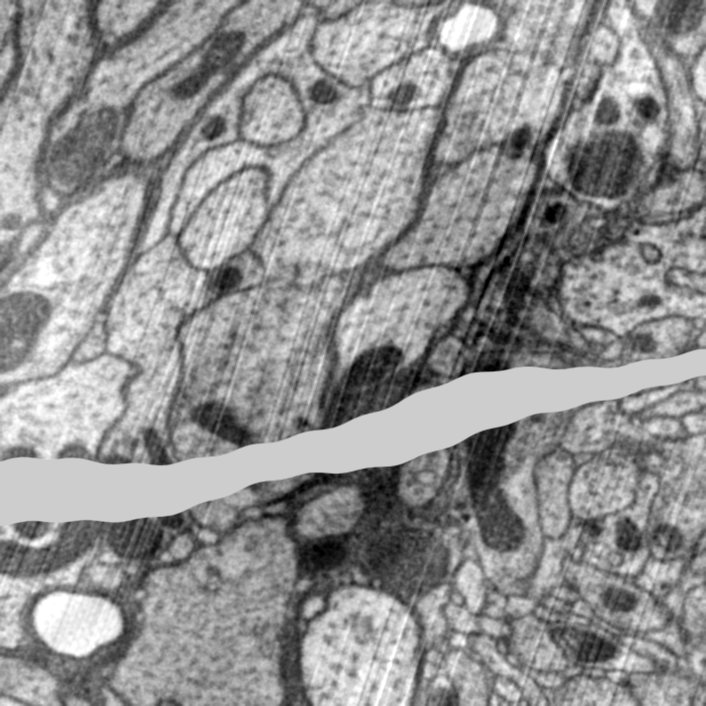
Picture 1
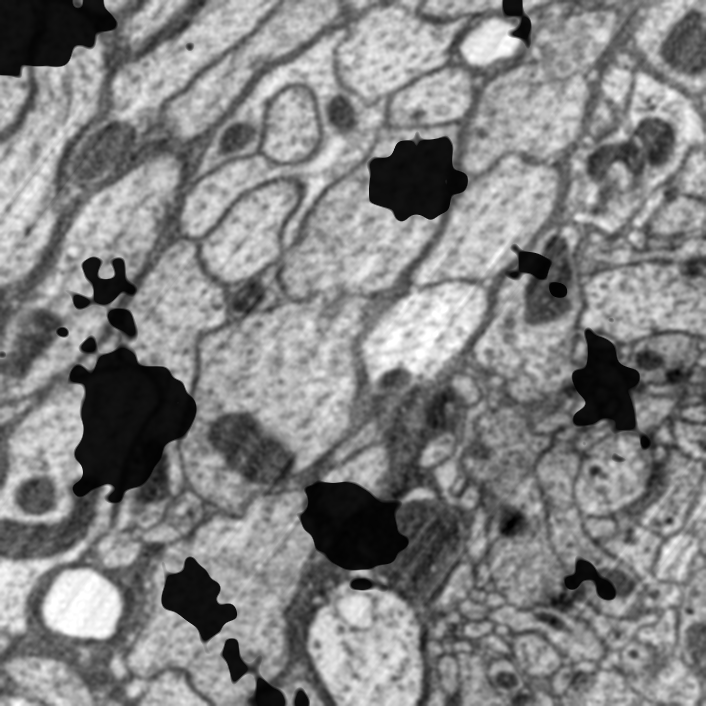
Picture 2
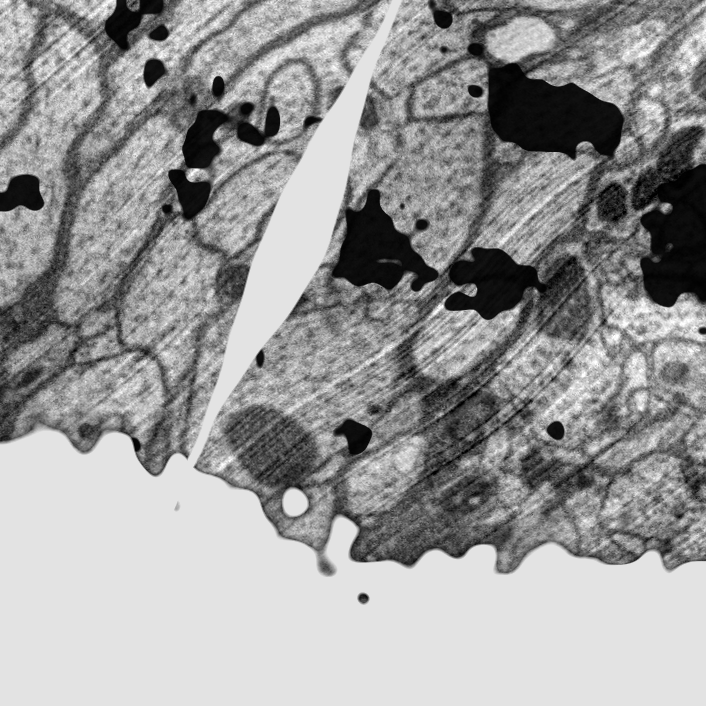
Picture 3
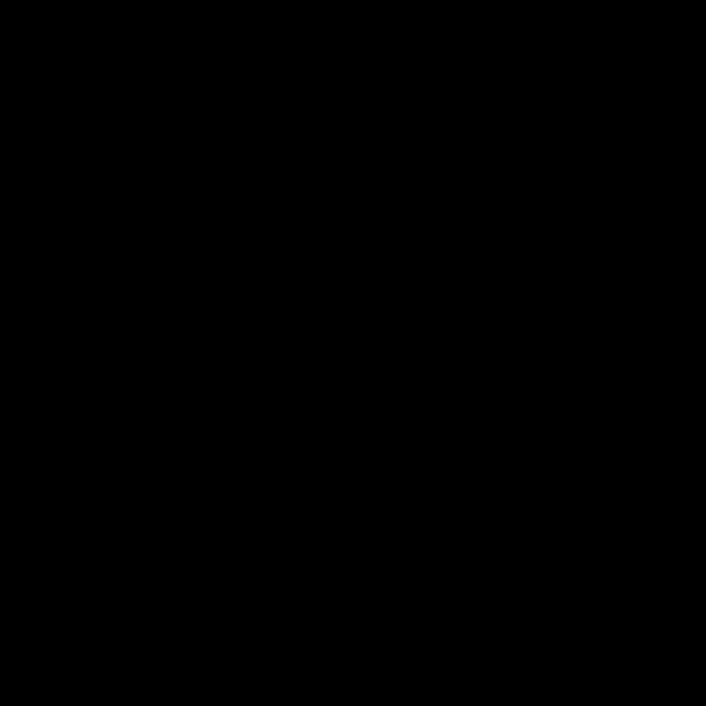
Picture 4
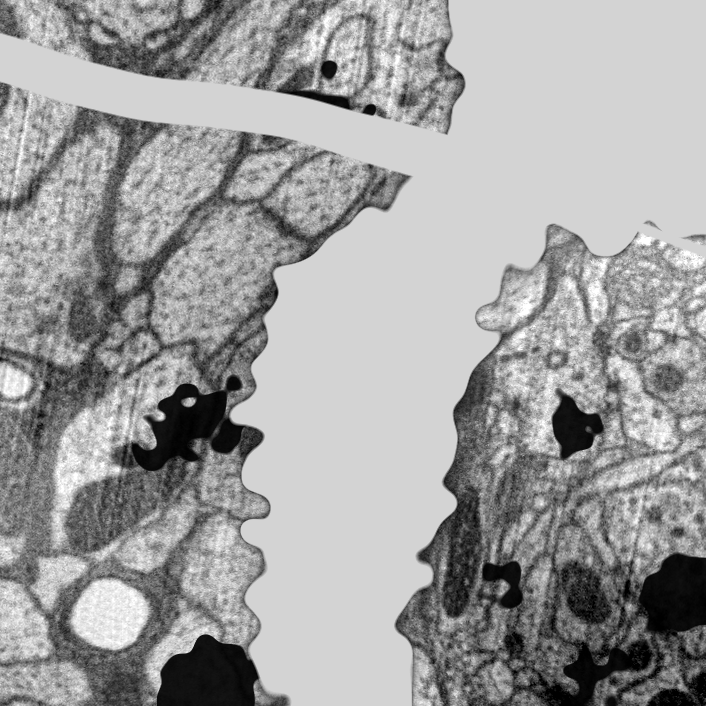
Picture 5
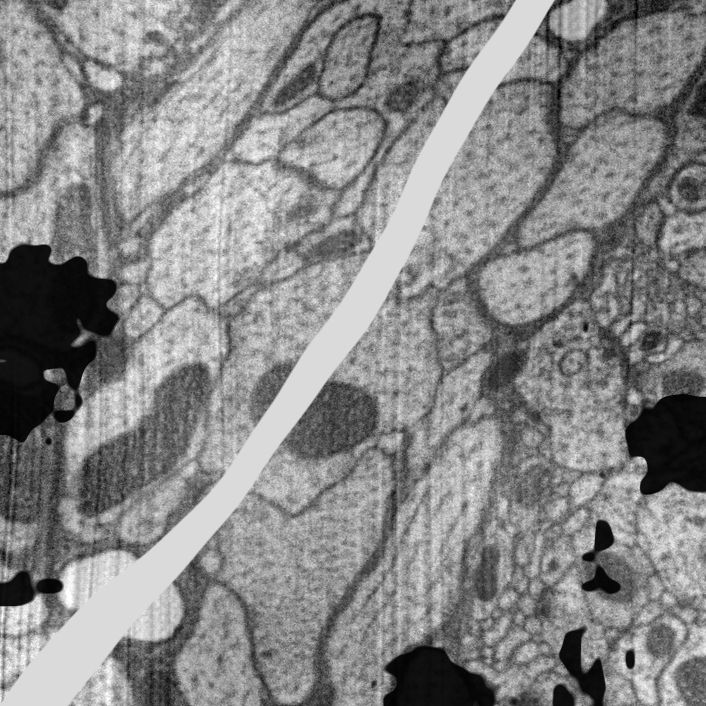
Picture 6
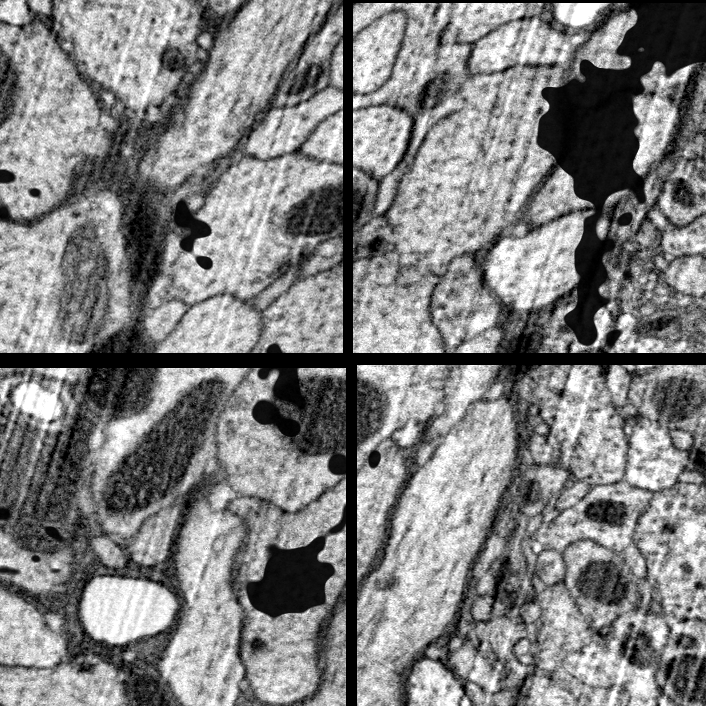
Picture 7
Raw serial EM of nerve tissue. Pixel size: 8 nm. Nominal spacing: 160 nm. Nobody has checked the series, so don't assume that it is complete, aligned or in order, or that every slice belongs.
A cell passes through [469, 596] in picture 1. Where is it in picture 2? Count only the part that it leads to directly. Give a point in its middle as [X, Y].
[476, 548]

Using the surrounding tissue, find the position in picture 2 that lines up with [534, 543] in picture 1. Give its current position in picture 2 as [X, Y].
[532, 528]

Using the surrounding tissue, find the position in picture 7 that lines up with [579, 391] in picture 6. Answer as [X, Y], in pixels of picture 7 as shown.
[573, 396]

